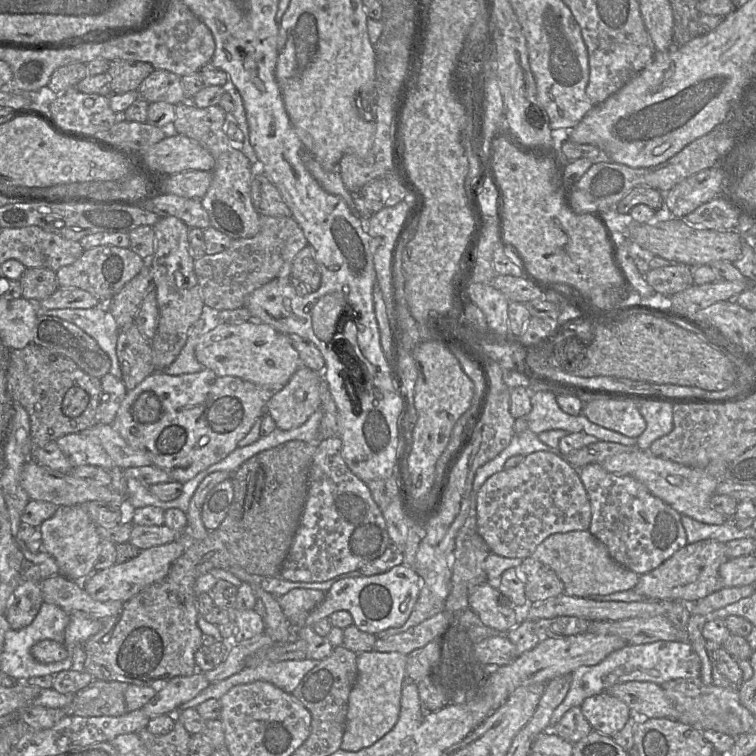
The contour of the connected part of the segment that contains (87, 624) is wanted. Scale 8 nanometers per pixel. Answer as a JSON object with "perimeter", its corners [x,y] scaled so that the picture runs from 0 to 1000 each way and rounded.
{"perimeter":[[[93,815],[93,823],[86,833],[85,851],[90,868],[75,880],[79,880],[83,886],[94,885],[98,856],[110,853],[114,847],[130,837],[135,829],[136,821],[130,819]]]}

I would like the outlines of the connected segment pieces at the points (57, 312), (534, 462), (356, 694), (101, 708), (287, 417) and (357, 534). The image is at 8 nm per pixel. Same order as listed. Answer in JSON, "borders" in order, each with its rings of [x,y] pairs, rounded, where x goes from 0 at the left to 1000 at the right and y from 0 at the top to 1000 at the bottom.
{"borders":[[[[132,402],[118,409],[53,409],[52,418],[71,418],[103,431],[122,446],[132,460],[142,468],[147,478],[144,493],[161,501],[160,487],[153,467],[157,434],[140,409],[139,402]]],[[[712,597],[697,602],[683,618],[643,635],[630,652],[630,692],[649,730],[694,739],[733,705],[778,701],[782,667],[765,620],[735,601]]],[[[492,860],[472,865],[474,896],[462,919],[452,992],[472,995],[489,988],[522,960],[529,944],[532,910],[538,897],[537,878],[538,866],[528,862]]],[[[123,899],[116,907],[98,918],[95,929],[86,935],[86,944],[108,948],[164,946],[168,943],[165,915],[169,907],[169,903],[156,901]]],[[[397,484],[381,507],[354,529],[354,546],[370,569],[386,569],[401,562],[423,538],[425,496]]],[[[438,578],[423,585],[410,618],[406,659],[397,692],[368,762],[385,770],[430,770],[451,759],[475,754],[501,738],[516,718],[520,717],[505,675],[495,663],[485,640],[464,624],[452,606],[451,581]]]]}

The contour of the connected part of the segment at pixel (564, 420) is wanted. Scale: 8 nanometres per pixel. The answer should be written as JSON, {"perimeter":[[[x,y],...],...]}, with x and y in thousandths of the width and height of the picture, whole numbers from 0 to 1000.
{"perimeter":[[[729,517],[702,520],[702,545],[696,550],[698,567],[708,574],[726,569],[747,569],[751,573],[775,573],[792,583],[841,589],[841,579],[825,577],[783,560],[771,546],[765,550],[749,548],[739,538],[735,522]]]}

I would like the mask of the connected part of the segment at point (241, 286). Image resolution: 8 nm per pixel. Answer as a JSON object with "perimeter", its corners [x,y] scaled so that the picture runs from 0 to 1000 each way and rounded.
{"perimeter":[[[344,287],[344,306],[333,315],[310,316],[304,327],[287,336],[275,337],[257,344],[257,360],[266,382],[267,396],[275,413],[310,410],[324,403],[324,396],[339,382],[365,368],[385,366],[385,356],[393,335],[407,324],[401,304],[385,287]]]}

